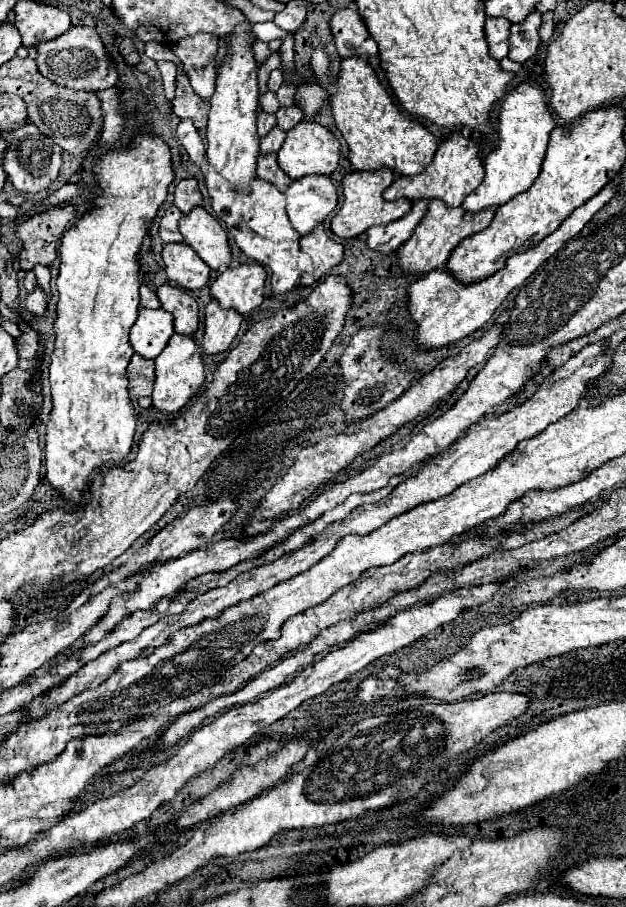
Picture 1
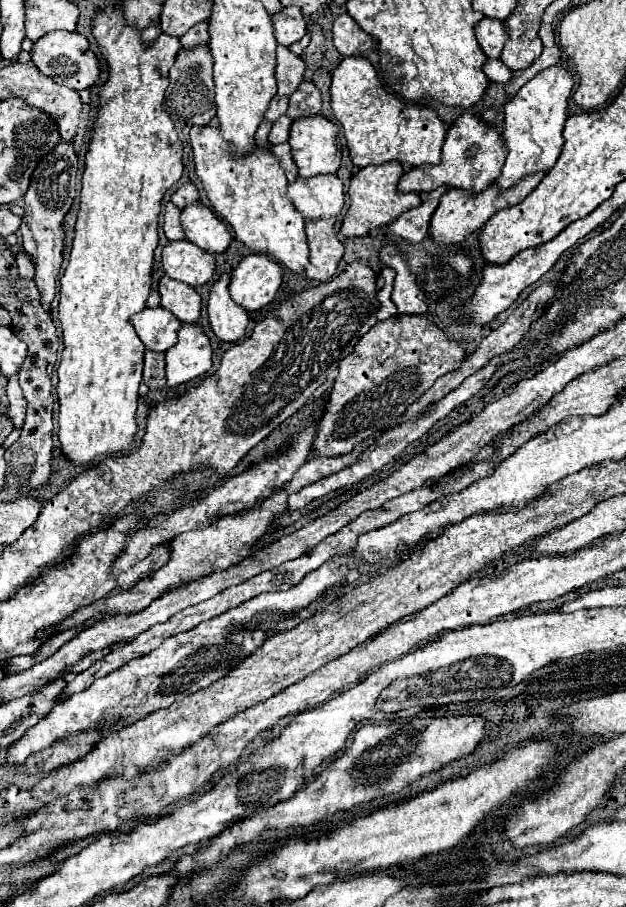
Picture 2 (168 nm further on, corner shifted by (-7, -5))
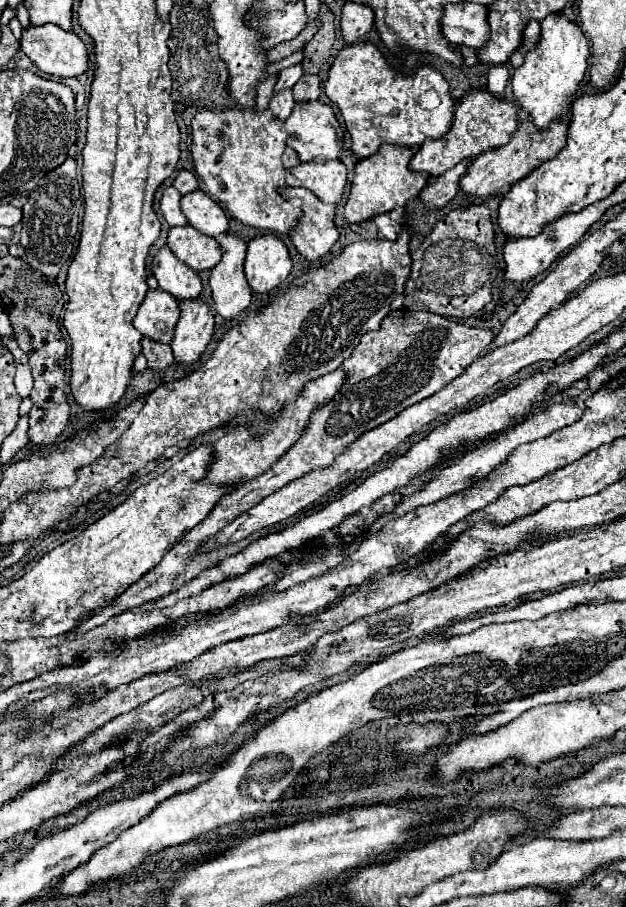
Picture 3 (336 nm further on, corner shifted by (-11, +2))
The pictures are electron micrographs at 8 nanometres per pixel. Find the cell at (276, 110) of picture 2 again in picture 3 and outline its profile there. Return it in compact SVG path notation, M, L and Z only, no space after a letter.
M292 65L292 67L284 69L276 81L274 93L280 93L282 89L292 89L300 77L302 77L302 65Z

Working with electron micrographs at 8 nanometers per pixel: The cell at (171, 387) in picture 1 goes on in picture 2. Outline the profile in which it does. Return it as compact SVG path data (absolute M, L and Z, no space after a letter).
M182 324L178 342L166 352L168 386L178 386L206 374L212 366L212 348L200 324Z

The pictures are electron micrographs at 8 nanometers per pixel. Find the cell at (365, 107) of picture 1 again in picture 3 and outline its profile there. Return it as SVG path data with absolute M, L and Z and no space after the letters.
M356 43L356 45L342 47L342 51L338 53L336 61L330 67L324 91L328 99L338 105L346 121L346 129L350 131L350 137L352 137L352 151L360 159L366 159L378 153L380 145L384 143L418 149L426 139L442 139L452 127L454 99L450 97L446 79L432 67L418 67L414 71L414 77L402 75L386 63L382 53L372 43Z

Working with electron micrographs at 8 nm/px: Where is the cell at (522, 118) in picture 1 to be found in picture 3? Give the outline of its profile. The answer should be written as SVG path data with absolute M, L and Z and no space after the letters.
M548 15L544 21L540 21L540 29L542 39L538 47L524 57L522 67L514 69L510 83L518 107L528 115L528 119L532 119L532 123L540 131L546 131L552 121L564 119L568 115L576 89L584 79L588 67L590 47L580 27L576 23L570 23L564 15Z

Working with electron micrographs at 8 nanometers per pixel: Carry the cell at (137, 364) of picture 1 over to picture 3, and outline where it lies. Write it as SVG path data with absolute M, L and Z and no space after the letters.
M146 337L142 339L142 353L148 361L148 367L154 371L164 371L166 367L170 367L174 363L170 345L162 345L162 343L146 339Z

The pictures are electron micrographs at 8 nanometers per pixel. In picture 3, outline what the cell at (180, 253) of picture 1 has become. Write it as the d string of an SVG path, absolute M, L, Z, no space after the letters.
M190 225L170 229L168 247L178 259L182 259L182 263L186 263L196 273L212 269L222 257L218 241L198 233Z

